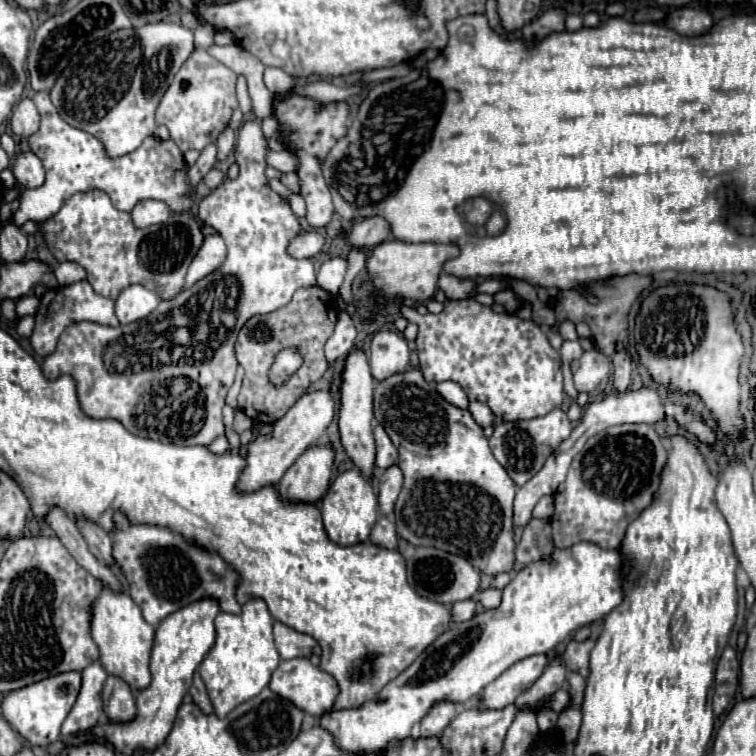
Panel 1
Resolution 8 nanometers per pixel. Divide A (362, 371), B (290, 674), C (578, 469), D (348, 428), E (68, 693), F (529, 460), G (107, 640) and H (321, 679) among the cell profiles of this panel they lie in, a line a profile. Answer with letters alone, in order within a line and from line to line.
A D
B H
C
E
F
G

